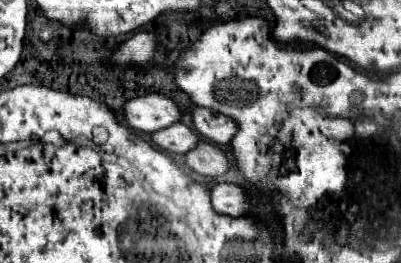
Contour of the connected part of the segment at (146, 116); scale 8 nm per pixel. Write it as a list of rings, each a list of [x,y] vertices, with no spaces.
[[[146,94],[132,98],[122,106],[122,110],[128,126],[140,132],[156,132],[180,120],[176,102],[162,94]]]

